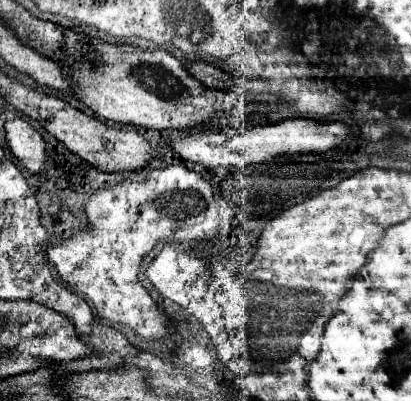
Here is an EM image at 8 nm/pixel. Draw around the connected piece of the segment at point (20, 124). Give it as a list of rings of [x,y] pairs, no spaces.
[[[24,119],[6,121],[6,141],[18,161],[32,173],[42,173],[48,151],[42,135]]]

